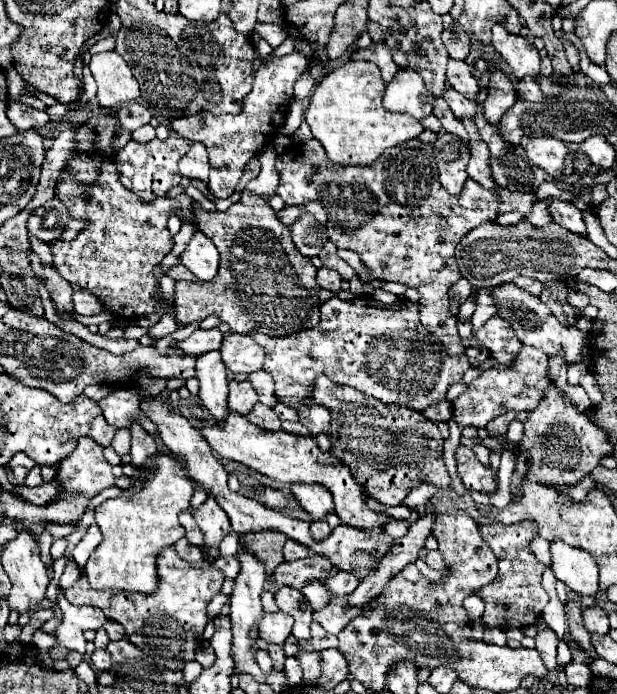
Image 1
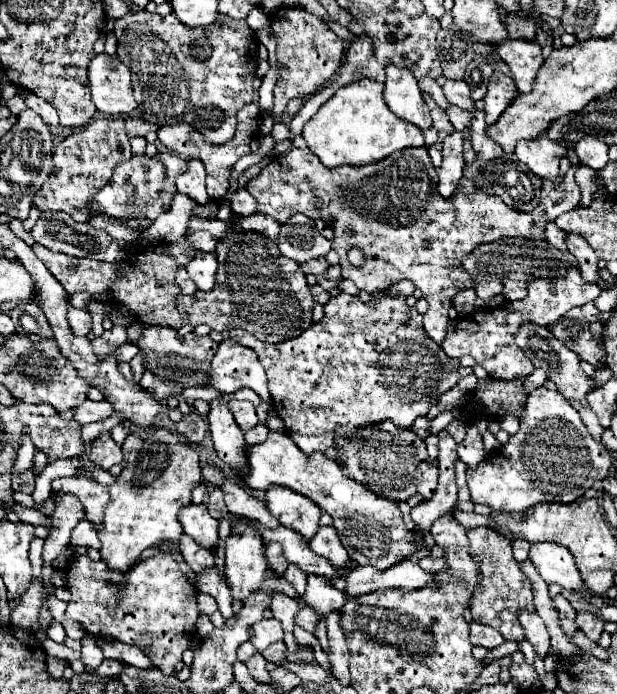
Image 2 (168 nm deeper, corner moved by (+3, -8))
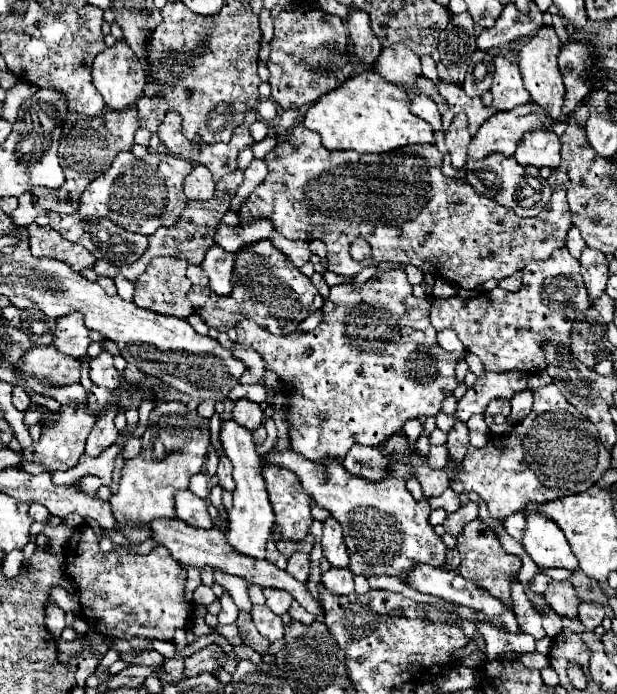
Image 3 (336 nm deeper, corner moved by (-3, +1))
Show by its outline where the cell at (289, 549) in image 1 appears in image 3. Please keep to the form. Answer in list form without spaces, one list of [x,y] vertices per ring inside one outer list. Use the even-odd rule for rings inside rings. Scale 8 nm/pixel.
[[[304,552],[292,554],[288,560],[286,572],[294,576],[298,582],[306,582],[310,576],[310,554],[304,554]]]

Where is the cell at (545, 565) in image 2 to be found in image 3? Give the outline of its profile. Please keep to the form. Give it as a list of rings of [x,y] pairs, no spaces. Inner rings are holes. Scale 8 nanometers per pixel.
[[[536,510],[524,512],[526,526],[524,536],[520,540],[526,554],[540,568],[578,568],[578,562],[568,548],[568,542],[562,530],[552,522],[552,518],[544,518]]]

